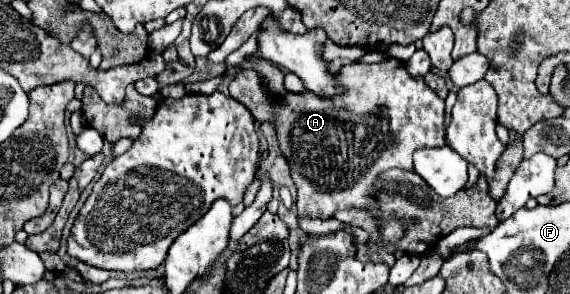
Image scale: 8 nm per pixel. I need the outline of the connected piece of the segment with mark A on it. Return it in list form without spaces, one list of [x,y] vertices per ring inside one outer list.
[[[386,59],[378,65],[354,63],[336,75],[336,81],[346,89],[344,95],[320,99],[312,93],[288,93],[284,99],[274,99],[264,93],[258,73],[242,67],[230,83],[230,95],[244,103],[256,121],[270,121],[276,127],[278,143],[290,163],[292,179],[298,187],[298,217],[330,219],[338,209],[350,207],[376,207],[374,181],[382,171],[392,167],[410,169],[412,153],[420,147],[444,145],[444,101],[424,83],[422,77],[408,75],[398,59]]]

